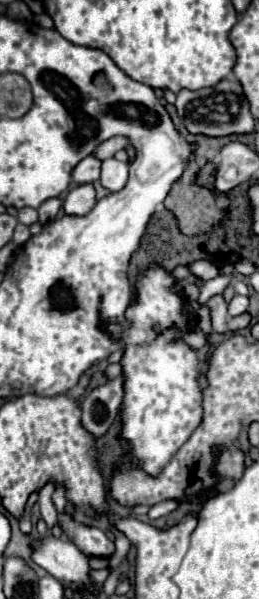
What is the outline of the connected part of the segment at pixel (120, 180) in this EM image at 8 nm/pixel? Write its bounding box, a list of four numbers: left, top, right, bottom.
[101,158,129,192]

